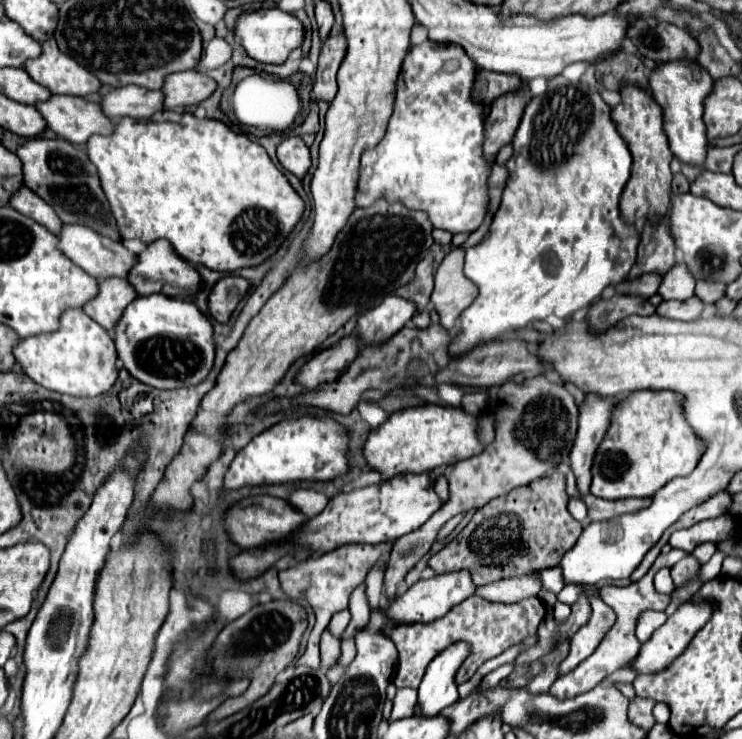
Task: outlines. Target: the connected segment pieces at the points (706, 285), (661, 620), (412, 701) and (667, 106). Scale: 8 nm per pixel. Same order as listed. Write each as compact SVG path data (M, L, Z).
M698 279L698 287L696 287L696 297L702 301L702 303L716 303L722 295L724 295L724 289L726 285L720 283L720 281L702 281Z
M644 611L638 619L638 625L636 625L636 637L640 643L646 643L652 633L666 623L666 613L656 613L656 611Z
M404 687L404 689L398 689L398 693L396 693L396 697L394 697L394 707L392 707L392 713L390 713L390 717L386 719L386 723L392 723L392 721L396 721L396 719L400 719L400 717L408 717L408 715L412 715L412 709L414 709L414 705L416 705L416 689L412 689L412 687Z
M672 61L672 65L660 65L650 75L650 91L664 111L664 131L668 135L670 151L680 163L700 167L706 161L710 141L704 125L704 101L714 89L714 79L700 65L688 65L688 61Z

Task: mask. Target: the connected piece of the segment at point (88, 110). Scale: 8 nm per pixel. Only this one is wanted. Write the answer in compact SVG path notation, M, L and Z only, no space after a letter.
M52 95L48 101L38 101L36 109L42 113L48 129L70 143L86 143L92 133L108 135L114 123L100 113L100 105L72 95Z

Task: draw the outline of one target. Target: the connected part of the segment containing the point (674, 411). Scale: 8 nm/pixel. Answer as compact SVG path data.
M652 389L632 391L620 401L620 409L616 409L616 417L612 417L612 425L594 457L590 491L596 497L652 497L670 479L694 471L706 445L686 421L682 401L680 393Z

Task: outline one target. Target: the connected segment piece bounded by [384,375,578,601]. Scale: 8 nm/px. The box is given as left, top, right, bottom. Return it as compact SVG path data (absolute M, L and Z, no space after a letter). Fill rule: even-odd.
M530 377L522 385L516 385L510 381L510 385L490 389L490 411L496 415L496 439L484 453L458 461L454 465L448 465L444 469L444 475L450 483L450 497L440 509L440 513L434 513L430 521L426 521L424 527L400 537L394 547L396 549L408 549L408 545L420 545L416 551L416 557L404 557L404 561L396 561L392 569L386 573L384 579L384 599L392 601L398 593L398 581L404 581L404 575L420 561L420 557L432 547L438 531L442 525L452 519L454 515L470 509L480 509L492 499L510 493L516 487L528 485L544 475L550 475L560 461L570 453L576 429L578 429L578 405L574 401L574 395L570 391L570 385L566 385L558 377ZM492 397L498 397L500 405L492 407Z

